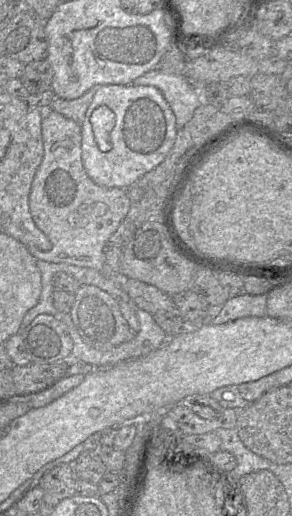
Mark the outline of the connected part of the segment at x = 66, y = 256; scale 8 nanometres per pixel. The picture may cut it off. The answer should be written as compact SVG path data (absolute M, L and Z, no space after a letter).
M48 109L41 124L44 155L32 181L29 208L36 226L52 244L48 251L25 245L37 260L101 270L107 241L127 215L131 201L124 188L95 183L82 163L81 125Z

